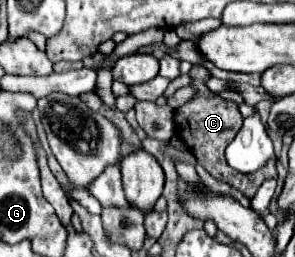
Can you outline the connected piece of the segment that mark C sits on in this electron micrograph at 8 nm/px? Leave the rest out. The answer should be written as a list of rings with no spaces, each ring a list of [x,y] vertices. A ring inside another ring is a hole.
[[[192,65],[192,69],[190,69],[188,75],[192,79],[190,87],[196,93],[194,93],[194,97],[188,103],[184,103],[182,107],[178,107],[174,111],[174,131],[176,131],[176,135],[180,137],[180,141],[184,141],[184,145],[188,145],[188,149],[194,153],[194,157],[198,159],[198,163],[212,177],[216,177],[218,181],[228,183],[232,189],[238,189],[248,199],[252,199],[256,195],[256,191],[258,191],[258,187],[260,187],[262,181],[266,181],[268,178],[277,178],[276,157],[274,157],[275,161],[269,161],[265,169],[256,171],[256,173],[248,173],[246,175],[246,173],[230,169],[228,163],[226,163],[226,159],[224,159],[224,149],[236,137],[236,133],[240,131],[244,117],[240,115],[238,105],[234,101],[226,101],[218,93],[214,93],[214,91],[210,91],[206,87],[206,81],[210,79],[210,71],[204,65]]]

